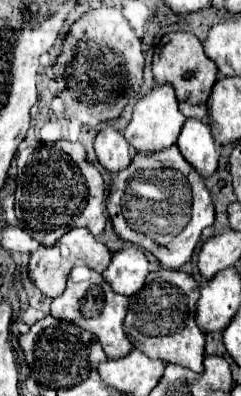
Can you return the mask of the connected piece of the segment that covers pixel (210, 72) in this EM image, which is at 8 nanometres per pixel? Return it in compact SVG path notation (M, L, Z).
M170 32L162 38L158 50L154 52L152 72L158 84L170 84L176 92L176 98L190 104L204 104L216 82L216 64L204 56L200 40L188 32Z

